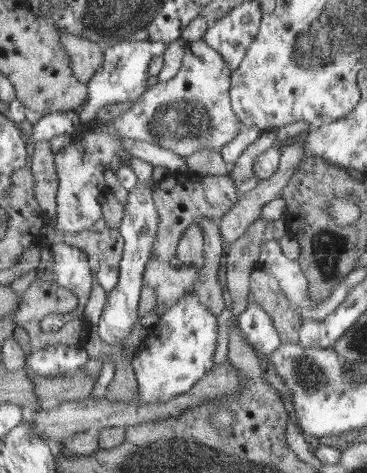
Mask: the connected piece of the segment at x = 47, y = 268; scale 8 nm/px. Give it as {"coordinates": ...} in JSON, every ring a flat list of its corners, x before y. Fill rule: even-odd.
{"coordinates":[[57,242,50,246,41,247,39,264,36,267,37,278,49,283,57,283,63,288,72,292,78,298,78,308,69,314,49,313,43,321,41,321,41,332,57,332,68,321,75,318,81,318,86,313,86,307,89,304,89,297,93,291,94,274,91,271,91,263,87,259,87,253,81,251,77,247,68,245,65,242]]}

